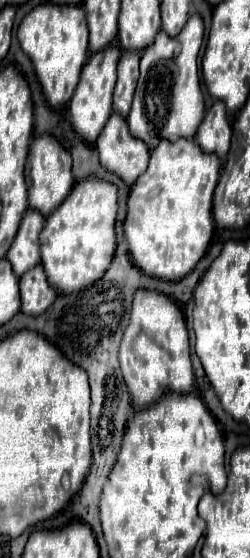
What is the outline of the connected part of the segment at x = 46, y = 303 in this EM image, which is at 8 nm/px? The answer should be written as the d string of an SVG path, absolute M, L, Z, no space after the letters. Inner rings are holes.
M41 266L27 270L19 278L19 290L21 290L21 312L31 316L43 314L57 298L57 290L49 286Z

